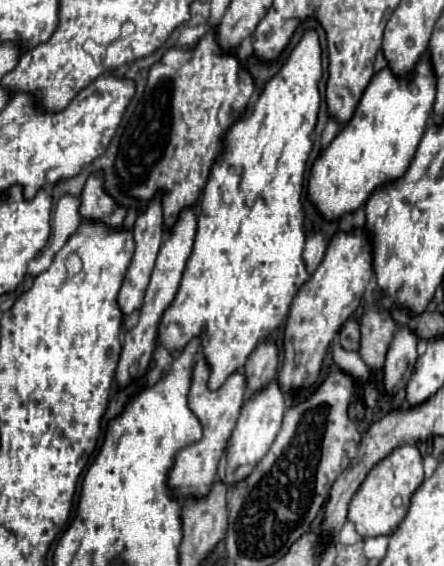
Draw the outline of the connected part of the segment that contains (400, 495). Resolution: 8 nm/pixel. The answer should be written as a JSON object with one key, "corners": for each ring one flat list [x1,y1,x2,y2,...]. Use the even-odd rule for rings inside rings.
{"corners":[[399,445,385,459,381,459,361,483,349,505,349,519,355,523,357,533,363,537,391,535,403,521,409,509,409,499,423,483,423,461,417,445]]}

